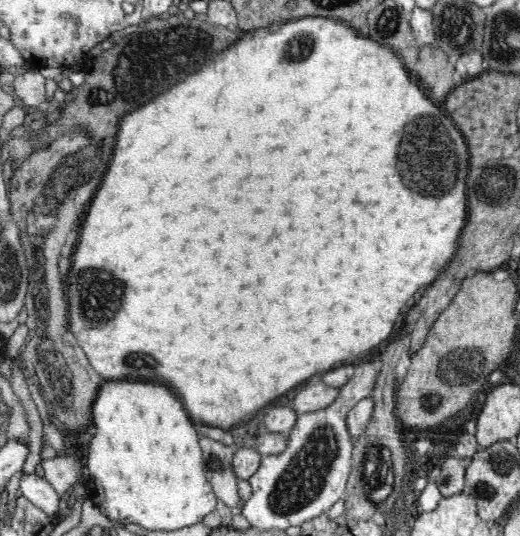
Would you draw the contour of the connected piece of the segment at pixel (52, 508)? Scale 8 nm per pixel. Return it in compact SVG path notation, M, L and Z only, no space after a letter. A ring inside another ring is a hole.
M23 472L23 474L20 479L20 491L34 506L54 520L57 517L56 513L59 511L60 503L56 490L45 477L38 477L35 473L25 474Z

